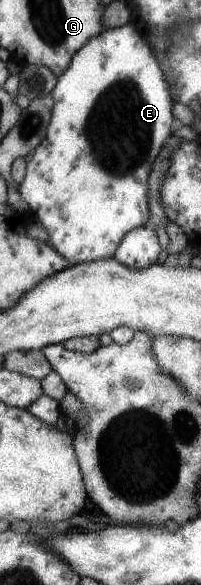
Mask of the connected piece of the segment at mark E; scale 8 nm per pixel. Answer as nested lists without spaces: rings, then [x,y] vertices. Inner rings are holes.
[[[130,21],[115,29],[106,29],[103,34],[97,35],[91,42],[79,51],[72,59],[71,65],[63,75],[57,78],[55,89],[52,91],[53,99],[56,101],[55,109],[52,111],[51,125],[48,126],[48,135],[36,150],[27,158],[26,174],[23,183],[18,185],[21,199],[28,203],[29,209],[33,213],[35,220],[39,220],[41,225],[49,233],[48,243],[60,252],[64,259],[72,264],[91,262],[98,259],[109,259],[115,257],[116,249],[123,241],[128,231],[137,227],[148,225],[149,207],[151,206],[151,196],[149,193],[149,178],[151,177],[153,163],[163,150],[163,145],[167,137],[171,135],[173,129],[173,101],[171,101],[171,91],[167,77],[164,75],[160,61],[157,59],[148,39],[138,27]]]

